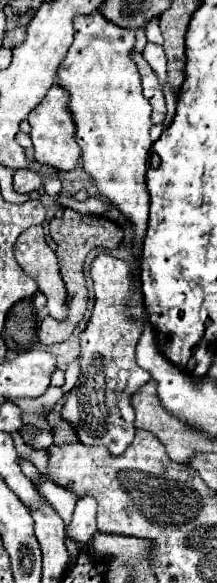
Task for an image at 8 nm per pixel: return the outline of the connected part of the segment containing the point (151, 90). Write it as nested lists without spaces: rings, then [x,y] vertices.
[[[134,54],[134,60],[138,64],[138,72],[142,76],[142,86],[144,86],[144,96],[150,100],[152,104],[152,122],[154,124],[162,124],[164,116],[166,116],[166,102],[164,102],[164,94],[162,88],[158,84],[156,74],[152,72],[150,64],[142,58],[142,54]]]

